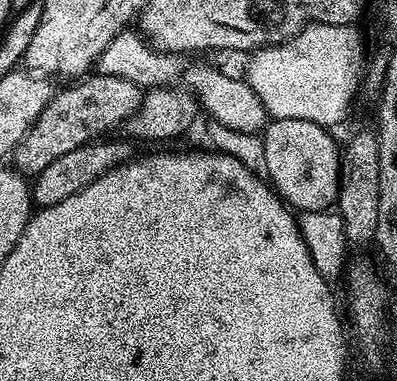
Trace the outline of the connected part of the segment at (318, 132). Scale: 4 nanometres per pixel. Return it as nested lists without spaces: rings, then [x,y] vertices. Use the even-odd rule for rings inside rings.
[[[188,67],[184,71],[183,86],[196,96],[196,102],[212,114],[211,118],[217,123],[226,125],[235,131],[241,131],[247,135],[262,132],[264,140],[264,170],[266,179],[274,188],[277,195],[297,212],[327,211],[337,202],[340,189],[340,166],[342,160],[341,148],[336,139],[331,135],[329,128],[322,123],[316,123],[312,119],[272,119],[264,110],[262,101],[258,101],[258,95],[243,79],[235,79],[232,75],[223,75],[216,67]],[[264,122],[269,122],[269,127],[263,131]]]

